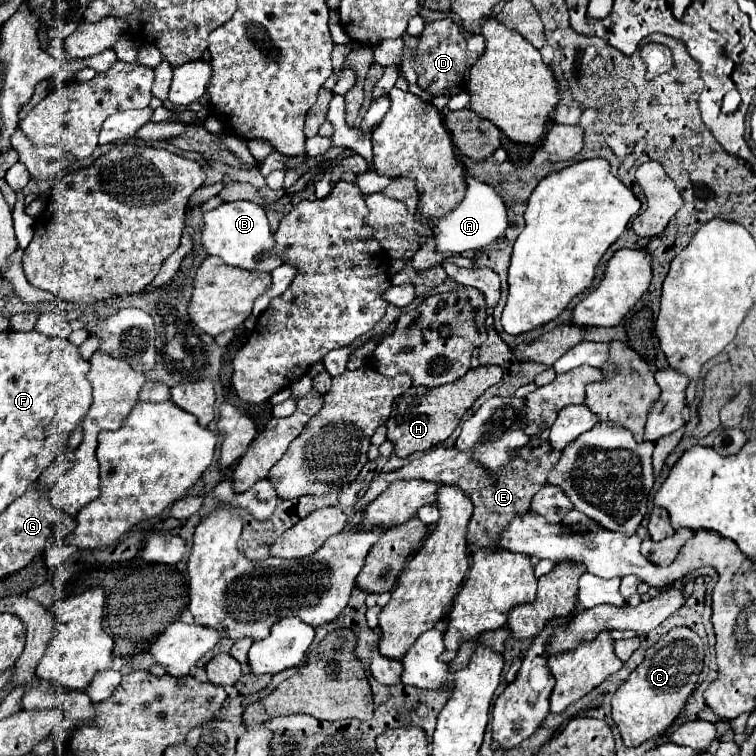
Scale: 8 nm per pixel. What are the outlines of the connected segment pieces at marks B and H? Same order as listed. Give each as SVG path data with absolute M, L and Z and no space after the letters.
M227 202L215 210L205 212L203 246L207 254L219 256L231 266L239 266L249 272L273 272L285 262L285 256L275 252L275 238L269 228L263 206L255 202Z
M479 366L469 370L461 380L439 388L415 388L411 386L399 398L395 398L391 416L387 420L387 440L393 442L395 454L407 458L413 452L425 452L447 440L459 426L463 414L473 406L473 402L493 384L501 382L503 368L499 366Z

